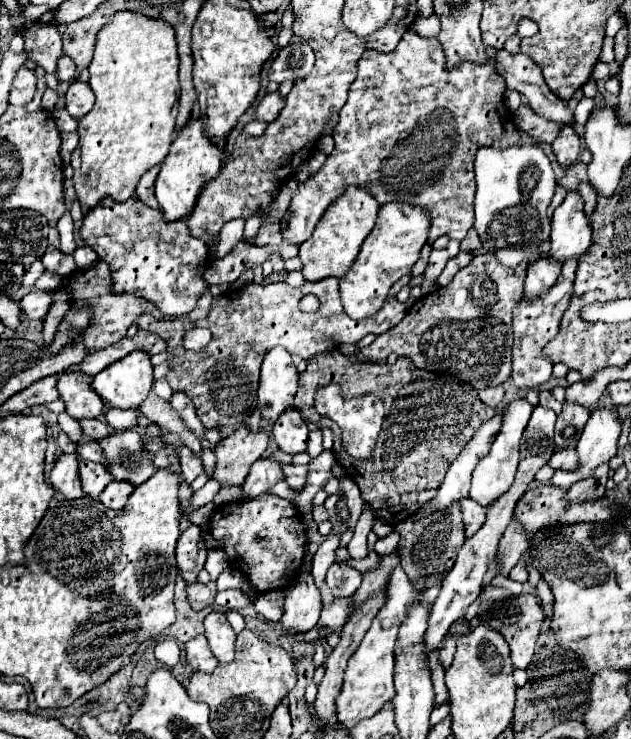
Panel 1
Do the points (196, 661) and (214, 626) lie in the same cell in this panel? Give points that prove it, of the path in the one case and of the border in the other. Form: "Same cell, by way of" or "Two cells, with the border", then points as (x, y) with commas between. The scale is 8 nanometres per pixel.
Two cells, with the border (204, 634), (204, 636), (207, 638), (209, 647), (211, 648), (211, 651), (213, 652), (213, 655), (215, 656), (215, 659), (217, 659), (218, 663)

